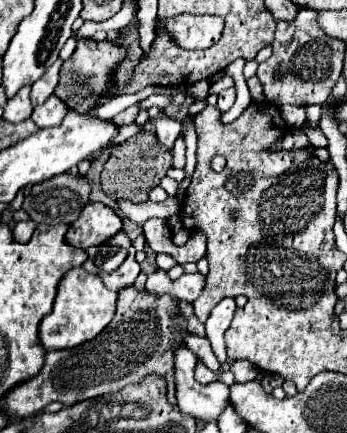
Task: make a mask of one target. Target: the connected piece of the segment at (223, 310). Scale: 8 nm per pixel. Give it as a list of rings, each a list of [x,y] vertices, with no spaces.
[[[226,297],[222,299],[210,313],[208,321],[206,321],[206,337],[212,343],[212,350],[216,355],[220,364],[226,362],[228,356],[226,353],[226,343],[224,340],[224,331],[228,329],[232,317],[236,311],[236,303],[234,299]]]

